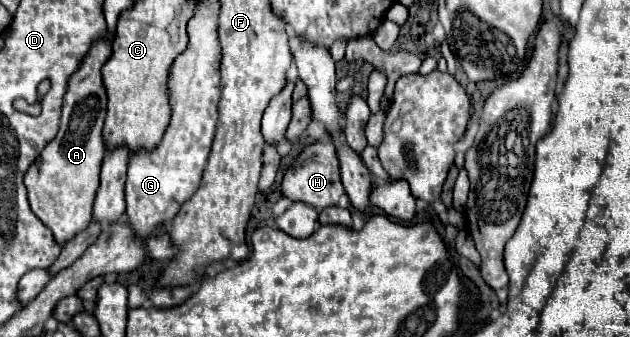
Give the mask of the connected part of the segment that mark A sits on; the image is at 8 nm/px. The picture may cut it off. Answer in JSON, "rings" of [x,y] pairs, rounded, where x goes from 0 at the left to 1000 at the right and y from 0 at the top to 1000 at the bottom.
{"rings":[[[171,107],[156,113],[156,125],[149,125],[143,136],[137,172],[130,172],[127,202],[111,226],[108,261],[102,279],[102,309],[98,309],[95,386],[92,386],[89,409],[70,433],[63,475],[51,481],[51,493],[44,499],[44,510],[38,522],[51,629],[83,682],[83,694],[95,730],[105,724],[108,712],[114,712],[121,694],[127,694],[127,682],[133,682],[146,653],[146,605],[152,588],[152,564],[159,552],[159,481],[165,475],[165,457],[168,457],[168,439],[162,421],[162,374],[165,374],[165,344],[168,344],[168,267],[162,249],[159,208],[178,166],[178,119],[181,113],[171,113]]]}

